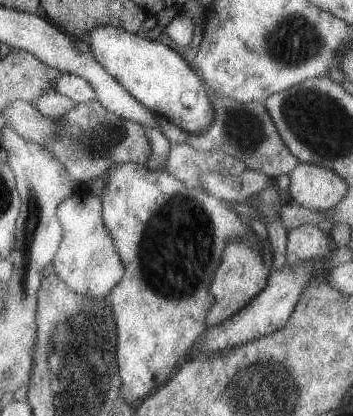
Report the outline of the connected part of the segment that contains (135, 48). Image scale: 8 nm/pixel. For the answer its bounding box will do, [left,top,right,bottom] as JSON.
[81,25,214,134]

